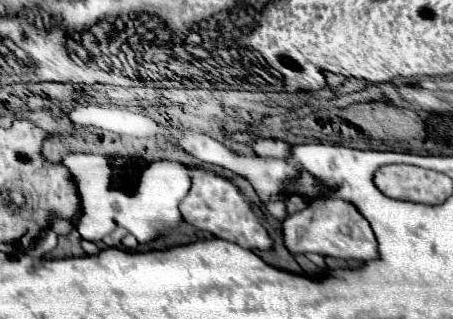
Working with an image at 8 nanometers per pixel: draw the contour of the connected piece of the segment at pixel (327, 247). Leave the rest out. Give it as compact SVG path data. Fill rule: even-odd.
M313 200L309 208L289 216L283 222L283 236L285 248L291 254L323 254L341 260L359 260L371 262L377 260L379 252L371 250L371 226L369 222L357 212L357 208L343 200Z

